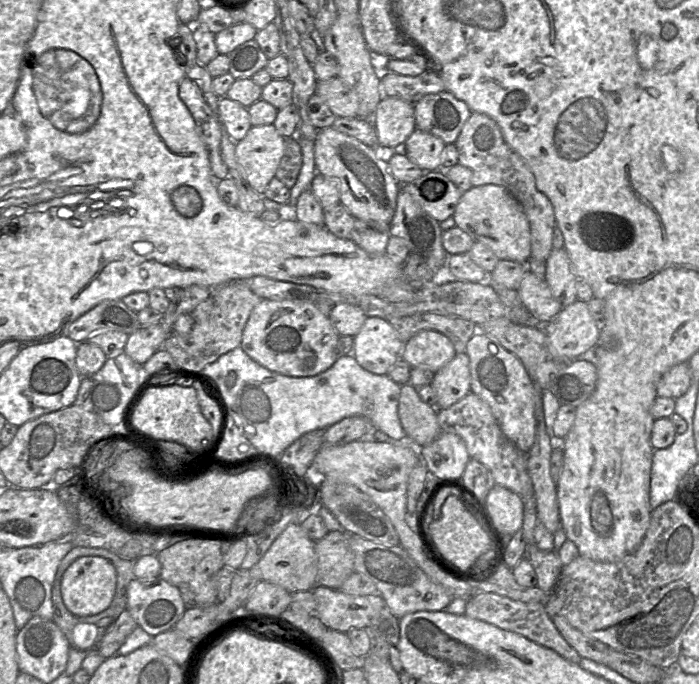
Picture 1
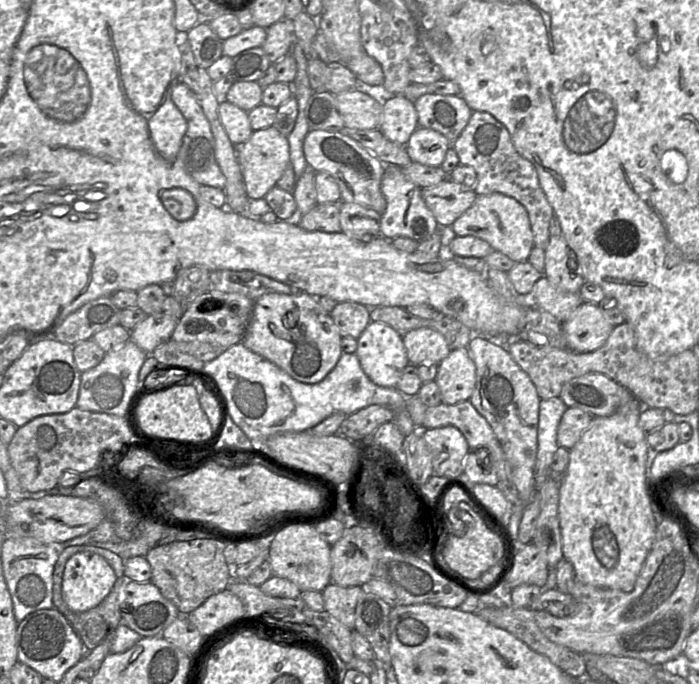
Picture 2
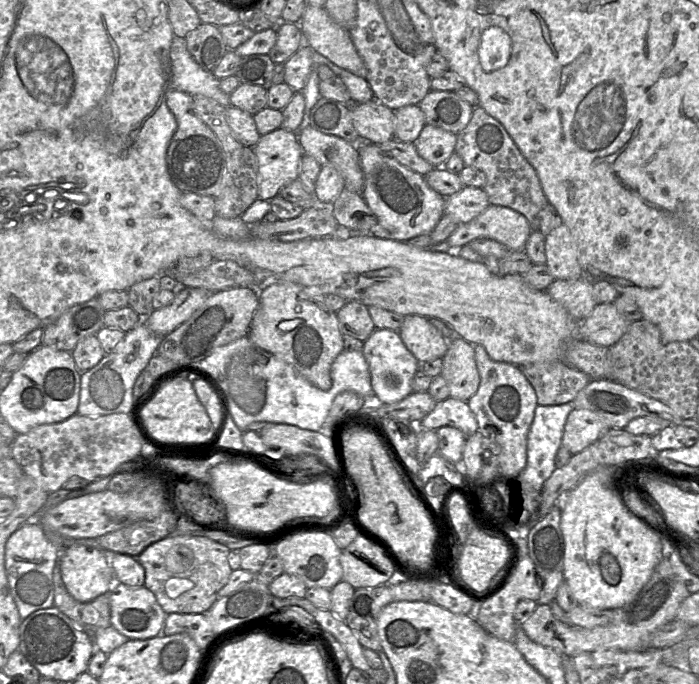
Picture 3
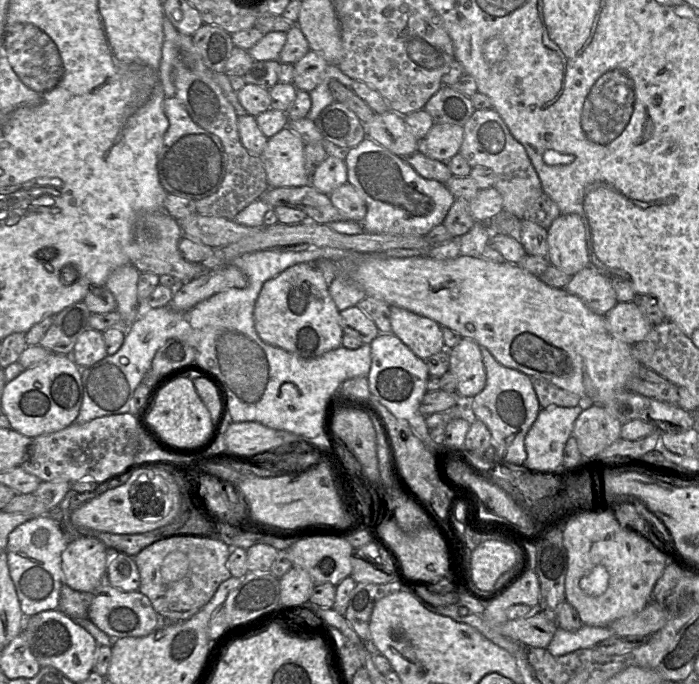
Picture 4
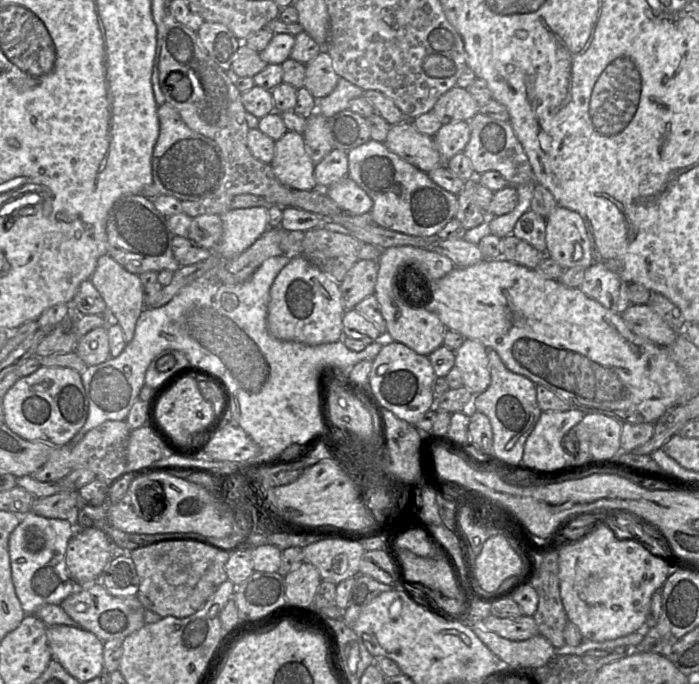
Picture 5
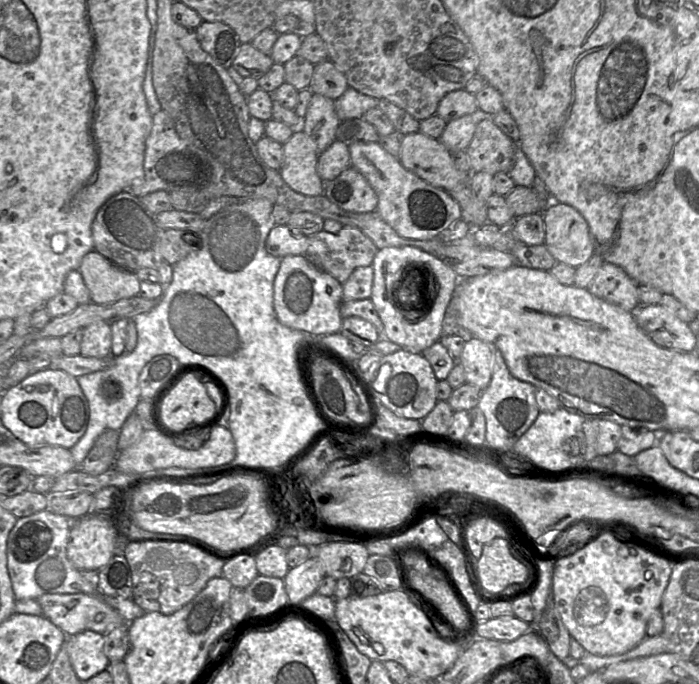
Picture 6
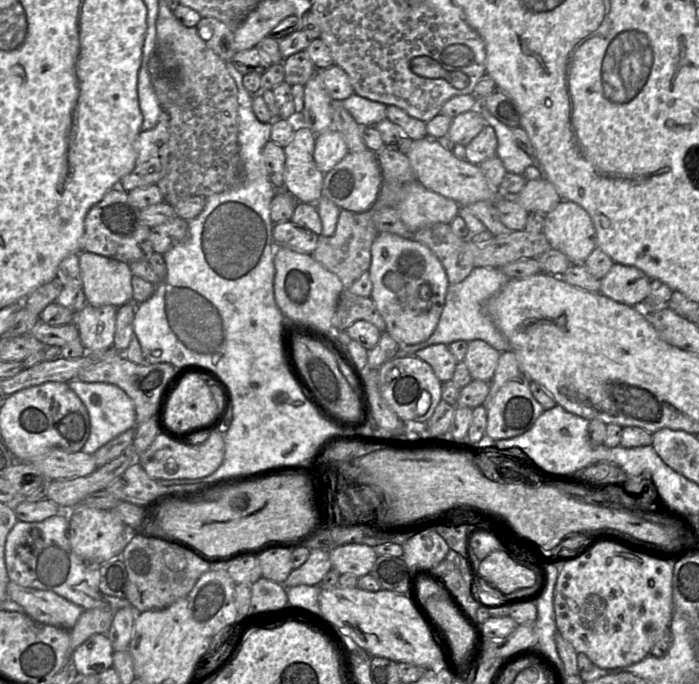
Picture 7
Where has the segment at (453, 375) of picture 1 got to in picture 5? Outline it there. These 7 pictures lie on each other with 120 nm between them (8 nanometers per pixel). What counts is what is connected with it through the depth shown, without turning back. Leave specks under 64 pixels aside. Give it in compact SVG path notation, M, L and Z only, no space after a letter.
M465 339L455 351L455 366L462 373L464 387L474 395L483 393L490 386L487 348L481 342Z

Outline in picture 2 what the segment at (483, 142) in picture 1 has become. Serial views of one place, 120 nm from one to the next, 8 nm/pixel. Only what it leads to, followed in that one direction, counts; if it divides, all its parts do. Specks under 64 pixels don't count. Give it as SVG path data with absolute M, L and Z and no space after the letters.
M472 111L466 127L452 143L452 147L460 164L475 170L477 182L474 191L477 195L501 193L523 205L529 217L534 246L545 250L550 239L549 224L553 209L540 187L535 167L516 151L506 127L488 112Z

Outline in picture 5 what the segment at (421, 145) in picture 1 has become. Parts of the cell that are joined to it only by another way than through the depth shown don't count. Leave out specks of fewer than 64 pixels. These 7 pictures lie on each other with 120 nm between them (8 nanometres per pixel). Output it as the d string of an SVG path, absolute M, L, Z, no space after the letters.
M458 121L443 125L433 136L433 139L446 163L466 148L470 140L469 121Z

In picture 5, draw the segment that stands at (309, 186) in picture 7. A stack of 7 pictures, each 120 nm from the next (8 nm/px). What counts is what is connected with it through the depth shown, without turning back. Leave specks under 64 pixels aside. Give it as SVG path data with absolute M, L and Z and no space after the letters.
M287 131L277 140L270 165L279 181L291 189L319 188L314 177L316 165L307 152L303 134Z

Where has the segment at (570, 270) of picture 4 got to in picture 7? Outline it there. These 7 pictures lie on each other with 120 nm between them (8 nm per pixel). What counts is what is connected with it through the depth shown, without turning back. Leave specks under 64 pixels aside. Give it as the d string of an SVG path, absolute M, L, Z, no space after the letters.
M561 200L544 217L543 233L552 249L565 254L572 264L583 264L597 247L589 213L579 204Z

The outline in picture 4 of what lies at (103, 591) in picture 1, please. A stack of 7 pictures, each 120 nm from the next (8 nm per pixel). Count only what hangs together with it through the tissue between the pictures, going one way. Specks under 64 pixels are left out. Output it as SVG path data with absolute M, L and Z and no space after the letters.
M94 537L68 543L62 553L63 583L78 592L95 592L106 582L108 551Z

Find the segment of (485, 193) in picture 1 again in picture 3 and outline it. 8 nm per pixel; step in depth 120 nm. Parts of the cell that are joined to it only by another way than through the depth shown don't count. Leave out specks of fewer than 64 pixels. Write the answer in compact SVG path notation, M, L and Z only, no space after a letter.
M490 204L470 222L459 224L446 241L453 251L478 238L495 240L510 251L524 251L531 232L525 216L511 208Z

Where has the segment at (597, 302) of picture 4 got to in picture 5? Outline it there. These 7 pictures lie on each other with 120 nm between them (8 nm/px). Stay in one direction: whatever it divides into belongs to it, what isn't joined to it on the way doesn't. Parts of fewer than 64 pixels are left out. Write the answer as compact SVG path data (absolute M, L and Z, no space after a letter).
M601 262L586 268L579 289L607 309L623 313L630 305L628 283Z

